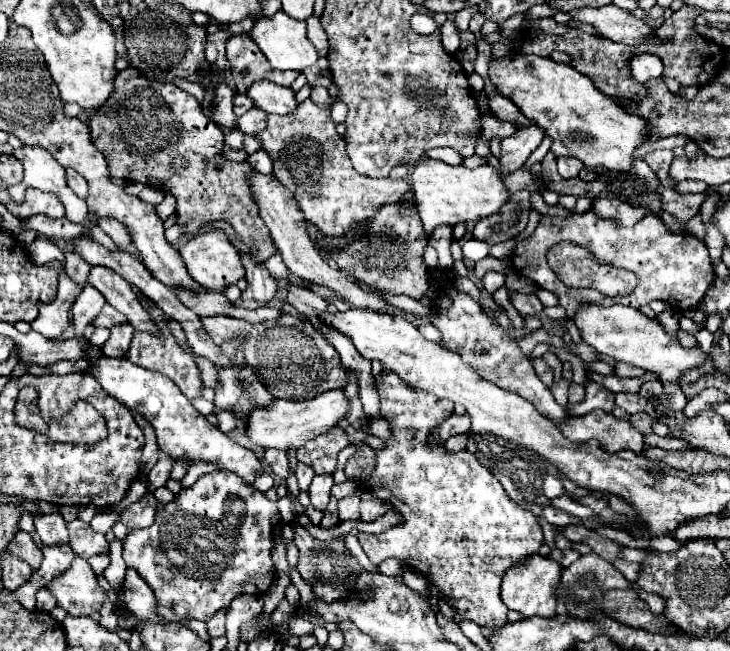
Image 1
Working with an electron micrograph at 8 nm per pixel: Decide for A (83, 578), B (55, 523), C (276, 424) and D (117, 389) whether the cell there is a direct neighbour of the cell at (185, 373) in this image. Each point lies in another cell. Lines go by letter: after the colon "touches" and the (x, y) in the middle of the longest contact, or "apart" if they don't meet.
A: apart
B: apart
C: apart
D: touches (161, 374)

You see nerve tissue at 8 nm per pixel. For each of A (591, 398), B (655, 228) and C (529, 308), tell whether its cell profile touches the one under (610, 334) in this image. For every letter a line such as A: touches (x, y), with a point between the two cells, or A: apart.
A: apart
B: touches (605, 306)
C: apart

